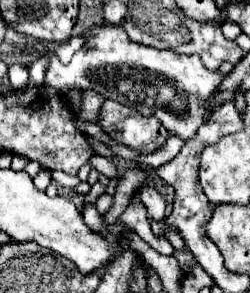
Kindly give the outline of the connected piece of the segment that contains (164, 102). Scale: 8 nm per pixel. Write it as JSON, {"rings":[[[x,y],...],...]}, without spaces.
{"rings":[[[98,26],[84,34],[86,42],[72,56],[70,64],[62,64],[56,54],[50,54],[44,86],[54,88],[62,96],[66,96],[68,90],[92,90],[108,100],[140,110],[142,116],[158,118],[168,132],[182,140],[192,138],[192,134],[208,122],[210,112],[204,110],[204,102],[208,102],[216,86],[220,86],[224,78],[220,72],[210,72],[196,56],[180,56],[132,42],[122,26]]]}

